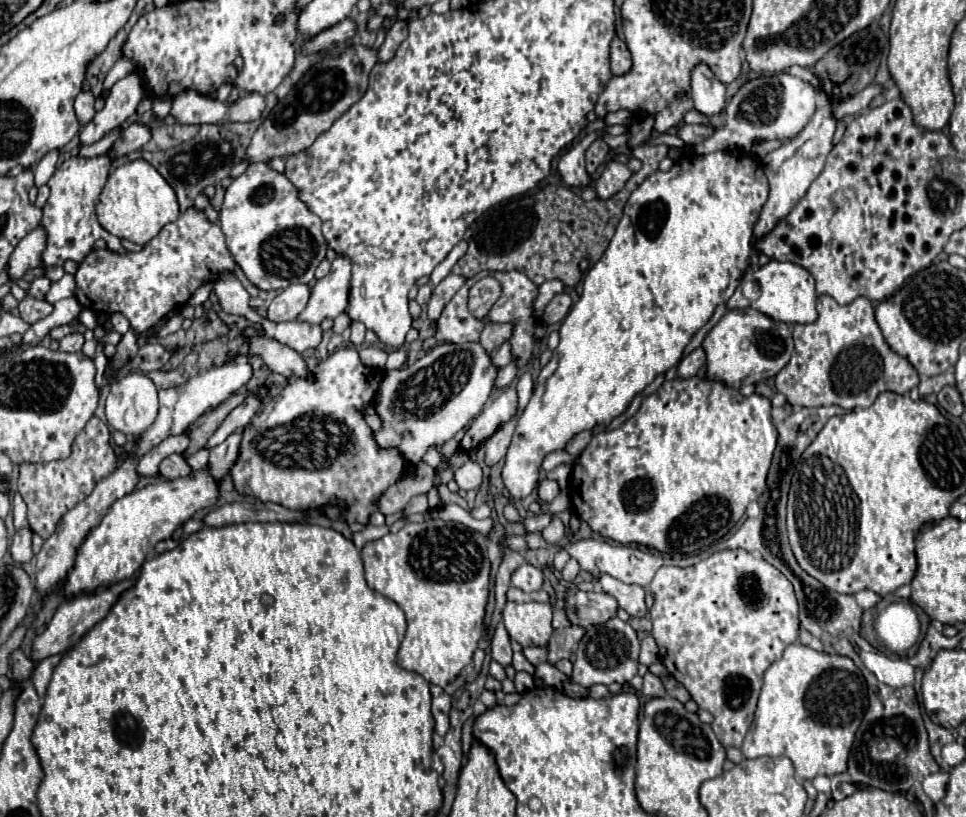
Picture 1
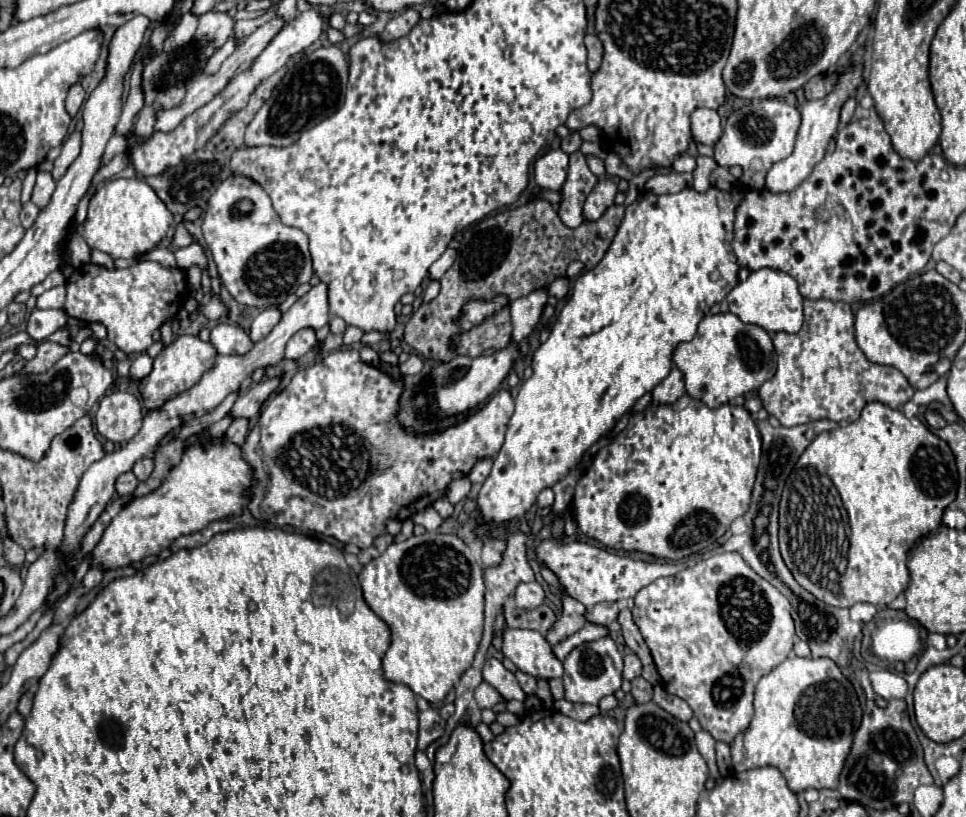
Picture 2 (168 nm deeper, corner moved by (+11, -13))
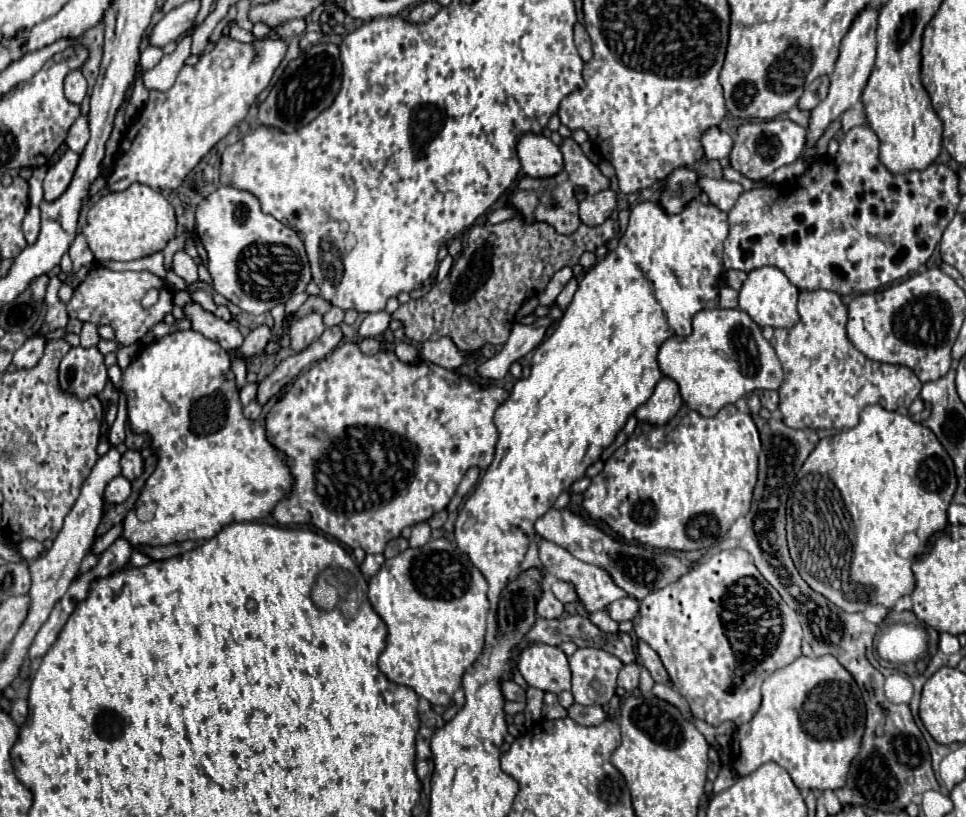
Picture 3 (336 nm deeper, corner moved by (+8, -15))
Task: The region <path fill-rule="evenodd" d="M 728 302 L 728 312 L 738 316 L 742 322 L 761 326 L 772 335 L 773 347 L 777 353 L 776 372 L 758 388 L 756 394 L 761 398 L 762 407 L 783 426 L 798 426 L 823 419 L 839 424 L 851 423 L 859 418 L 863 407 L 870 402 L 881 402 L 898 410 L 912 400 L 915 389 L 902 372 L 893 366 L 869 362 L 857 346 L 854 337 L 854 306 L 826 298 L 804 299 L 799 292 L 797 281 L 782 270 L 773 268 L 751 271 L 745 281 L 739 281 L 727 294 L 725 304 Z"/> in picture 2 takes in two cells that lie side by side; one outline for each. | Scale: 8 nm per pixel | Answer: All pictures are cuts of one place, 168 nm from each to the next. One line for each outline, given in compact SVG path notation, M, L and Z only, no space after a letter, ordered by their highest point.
M761 268L751 271L745 281L740 282L727 294L725 304L728 312L738 316L742 322L761 326L771 335L777 332L797 333L804 321L804 298L797 281L782 270Z
M819 298L817 300L804 299L804 321L801 328L797 333L787 333L787 332L777 332L772 334L773 347L775 347L775 353L777 353L777 367L776 372L770 380L764 382L758 392L762 401L762 407L779 420L780 424L786 427L798 426L800 424L807 424L807 422L815 422L816 420L832 420L835 423L851 423L855 422L859 415L863 411L863 407L870 402L881 402L890 408L895 410L901 409L902 406L909 400L912 400L915 389L909 384L907 378L903 376L903 373L893 368L893 366L884 366L880 364L875 364L874 362L869 362L865 354L857 346L855 337L854 337L854 306L846 304L846 302L837 302L826 300L826 298Z

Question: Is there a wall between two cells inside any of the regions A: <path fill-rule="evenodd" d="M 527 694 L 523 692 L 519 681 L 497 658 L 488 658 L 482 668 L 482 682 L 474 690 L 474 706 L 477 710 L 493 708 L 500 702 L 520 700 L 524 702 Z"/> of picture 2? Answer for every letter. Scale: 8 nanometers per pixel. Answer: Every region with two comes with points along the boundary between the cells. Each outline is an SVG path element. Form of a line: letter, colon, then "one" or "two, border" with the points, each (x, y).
A: two, border (482, 681), (486, 681), (504, 699)

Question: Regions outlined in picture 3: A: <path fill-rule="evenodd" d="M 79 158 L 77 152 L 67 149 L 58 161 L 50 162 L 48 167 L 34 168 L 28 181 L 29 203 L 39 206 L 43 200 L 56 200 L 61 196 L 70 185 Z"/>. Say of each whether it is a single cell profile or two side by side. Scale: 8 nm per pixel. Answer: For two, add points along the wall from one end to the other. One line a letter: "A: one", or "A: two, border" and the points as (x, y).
A: two, border (47, 167), (42, 181), (44, 199)

